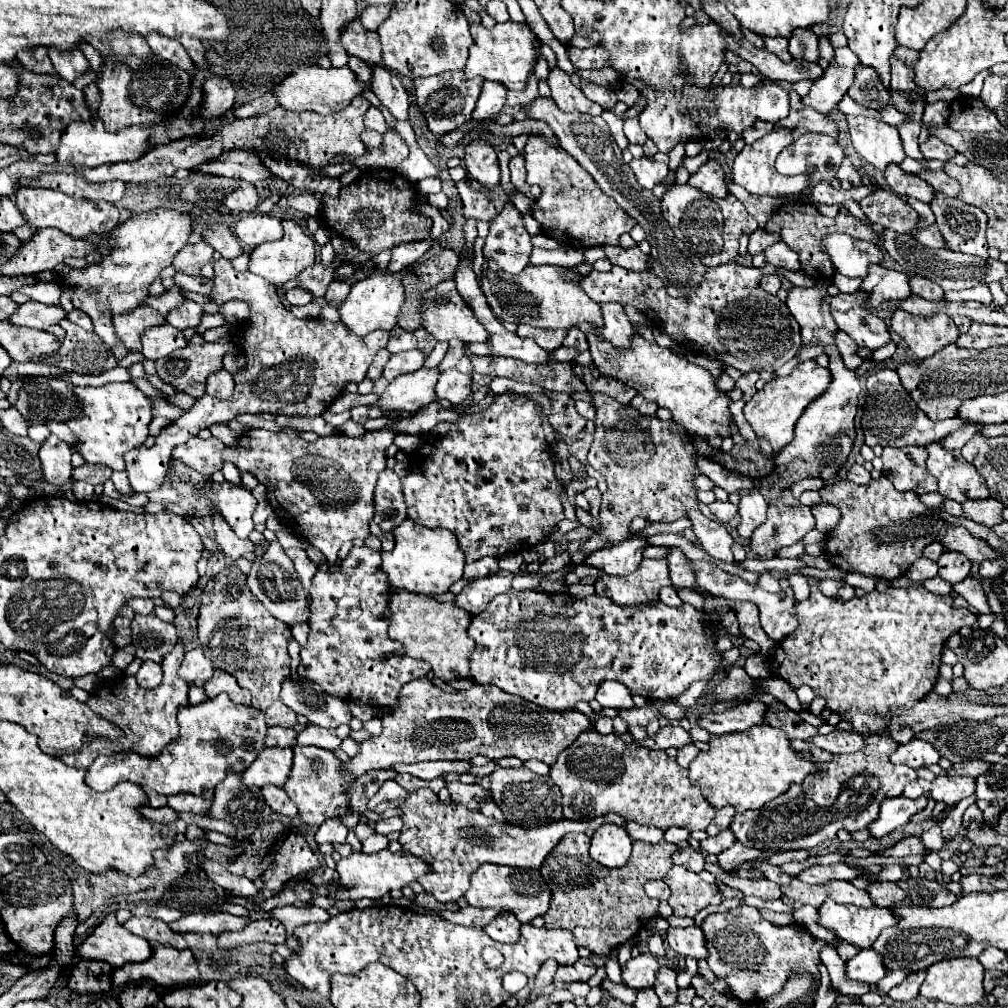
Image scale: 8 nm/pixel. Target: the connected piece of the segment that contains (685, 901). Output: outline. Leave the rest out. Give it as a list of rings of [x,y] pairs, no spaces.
[[[671,867],[663,881],[671,889],[669,905],[673,907],[673,915],[695,917],[703,907],[721,903],[719,887],[705,883],[697,873],[685,867]]]

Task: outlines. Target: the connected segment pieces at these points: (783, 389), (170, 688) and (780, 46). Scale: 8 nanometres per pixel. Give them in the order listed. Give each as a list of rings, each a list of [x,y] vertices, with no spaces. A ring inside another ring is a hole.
[[[815,359],[809,361],[801,361],[791,375],[787,377],[777,377],[769,383],[765,383],[765,387],[761,391],[757,391],[753,395],[753,399],[749,403],[745,403],[743,413],[747,423],[753,427],[755,435],[761,439],[767,439],[773,447],[773,451],[781,451],[781,447],[785,447],[787,443],[791,443],[793,439],[793,429],[797,419],[801,417],[801,411],[805,411],[805,407],[817,397],[821,395],[821,391],[825,391],[827,383],[829,383],[831,375],[829,369],[819,367],[815,363]]]
[[[177,641],[177,645],[173,647],[171,653],[167,653],[163,657],[163,683],[157,689],[141,689],[137,685],[137,681],[133,677],[119,677],[119,679],[111,679],[111,681],[103,681],[95,691],[89,693],[87,705],[101,717],[113,721],[115,725],[119,725],[125,731],[131,731],[137,739],[139,745],[143,749],[137,749],[137,753],[153,757],[159,755],[161,749],[173,741],[177,737],[177,711],[179,707],[187,705],[187,691],[189,685],[177,675],[179,663],[185,655],[185,645],[183,641]]]
[[[763,37],[763,41],[765,41],[765,47],[767,47],[771,53],[775,53],[781,61],[789,61],[789,53],[787,53],[789,41],[787,41],[787,39],[765,39],[765,37]]]

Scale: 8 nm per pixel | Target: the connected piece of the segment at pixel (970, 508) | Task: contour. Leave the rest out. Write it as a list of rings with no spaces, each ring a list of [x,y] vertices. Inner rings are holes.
[[[965,501],[963,503],[963,519],[973,519],[975,523],[981,523],[985,527],[995,527],[1001,523],[1001,509],[1003,505],[997,507],[997,511],[989,509],[989,501]]]

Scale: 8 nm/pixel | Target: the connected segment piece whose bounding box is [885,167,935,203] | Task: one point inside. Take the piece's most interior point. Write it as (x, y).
(903, 183)

